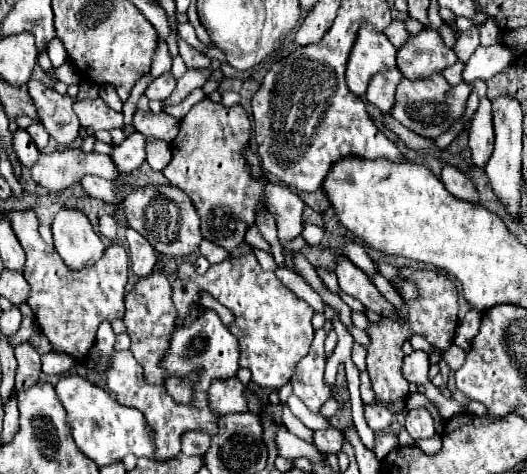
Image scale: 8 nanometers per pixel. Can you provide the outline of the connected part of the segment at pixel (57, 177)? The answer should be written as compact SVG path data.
M64 149L50 155L42 153L32 167L32 179L52 193L78 183L82 175L98 175L110 181L122 177L118 167L114 167L114 159L102 153L84 153L82 149Z

